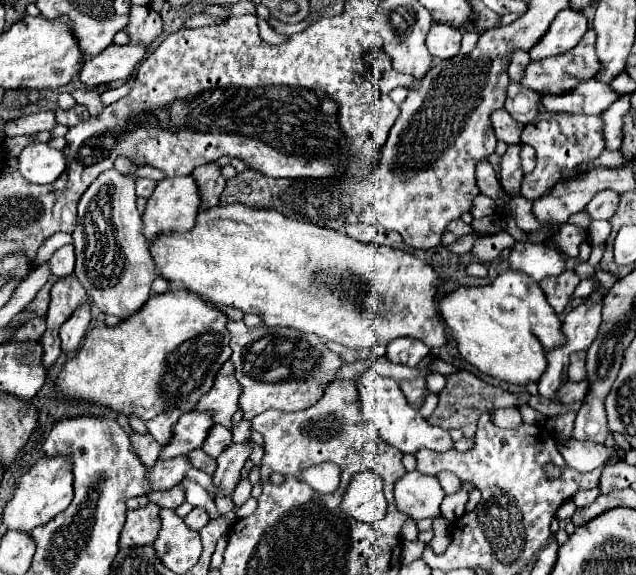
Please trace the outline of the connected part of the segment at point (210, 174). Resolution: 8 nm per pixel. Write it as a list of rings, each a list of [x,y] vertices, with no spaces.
[[[215,161],[205,163],[203,167],[195,167],[193,177],[195,177],[195,181],[197,181],[199,189],[201,189],[201,199],[203,199],[199,209],[219,205],[219,195],[225,189],[225,181],[227,181],[221,175],[221,167]]]

